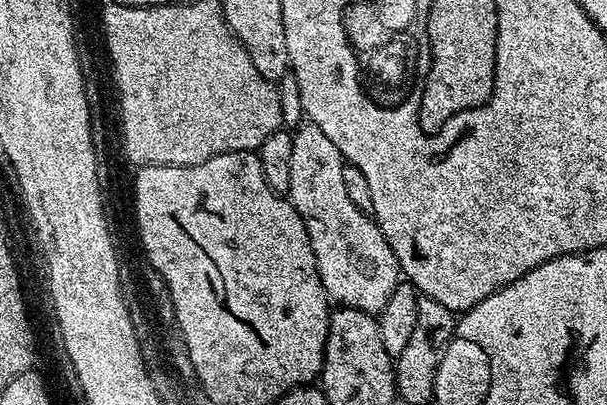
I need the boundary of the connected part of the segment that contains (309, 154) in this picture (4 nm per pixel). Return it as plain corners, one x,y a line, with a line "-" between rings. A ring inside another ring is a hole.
313,124
298,126
293,136
290,202
302,218
318,218
318,210
330,210
330,206
314,206
318,198
326,198
326,202
338,198
338,202
346,206
346,218
350,218
350,306
376,316
398,287
400,271
396,256
378,223
349,199
344,188
344,159
336,144
332,144
332,140

